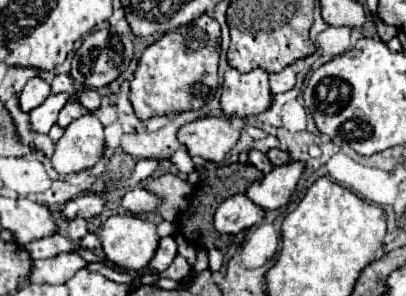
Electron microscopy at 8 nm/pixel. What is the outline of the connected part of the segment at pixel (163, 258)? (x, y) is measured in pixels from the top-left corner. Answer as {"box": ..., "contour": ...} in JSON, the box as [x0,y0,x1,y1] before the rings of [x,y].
{"box":[149,237,177,271],"contour":[[[165,237],[165,239],[159,241],[159,247],[157,247],[149,267],[153,271],[165,271],[171,265],[171,261],[175,259],[175,255],[177,255],[177,243],[175,243],[175,239],[173,237]]]}

